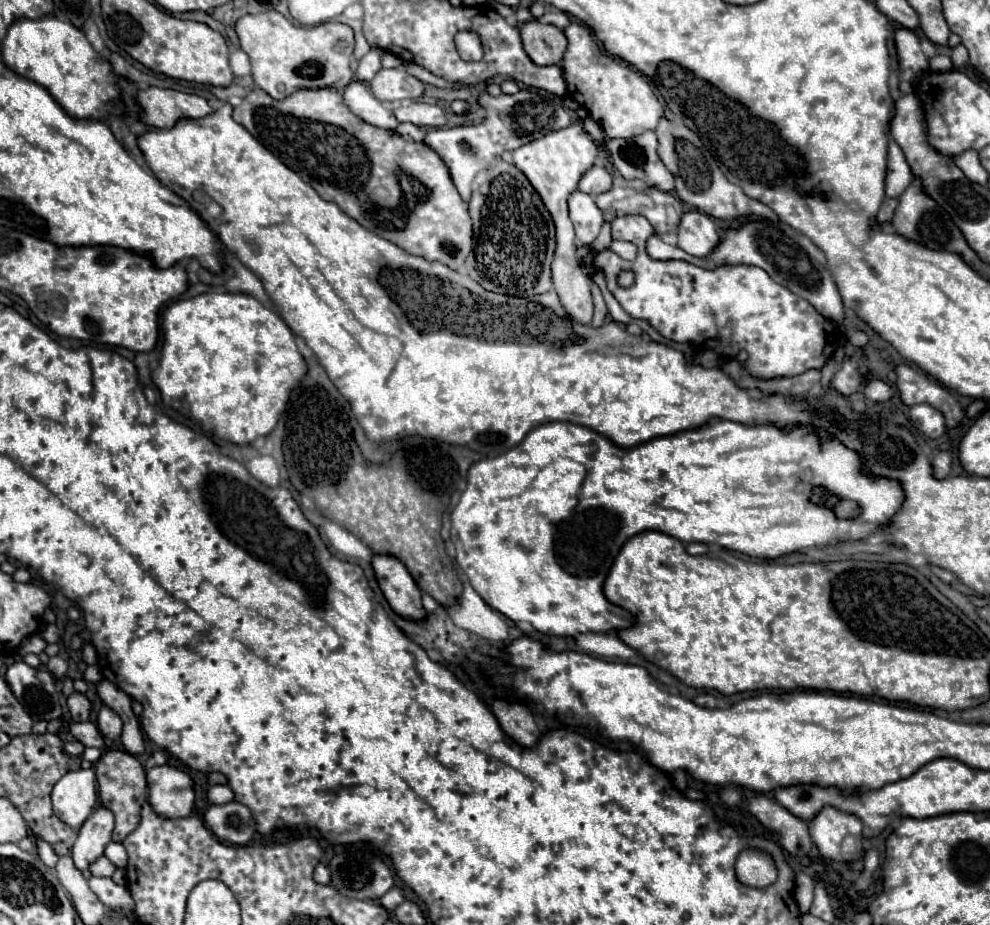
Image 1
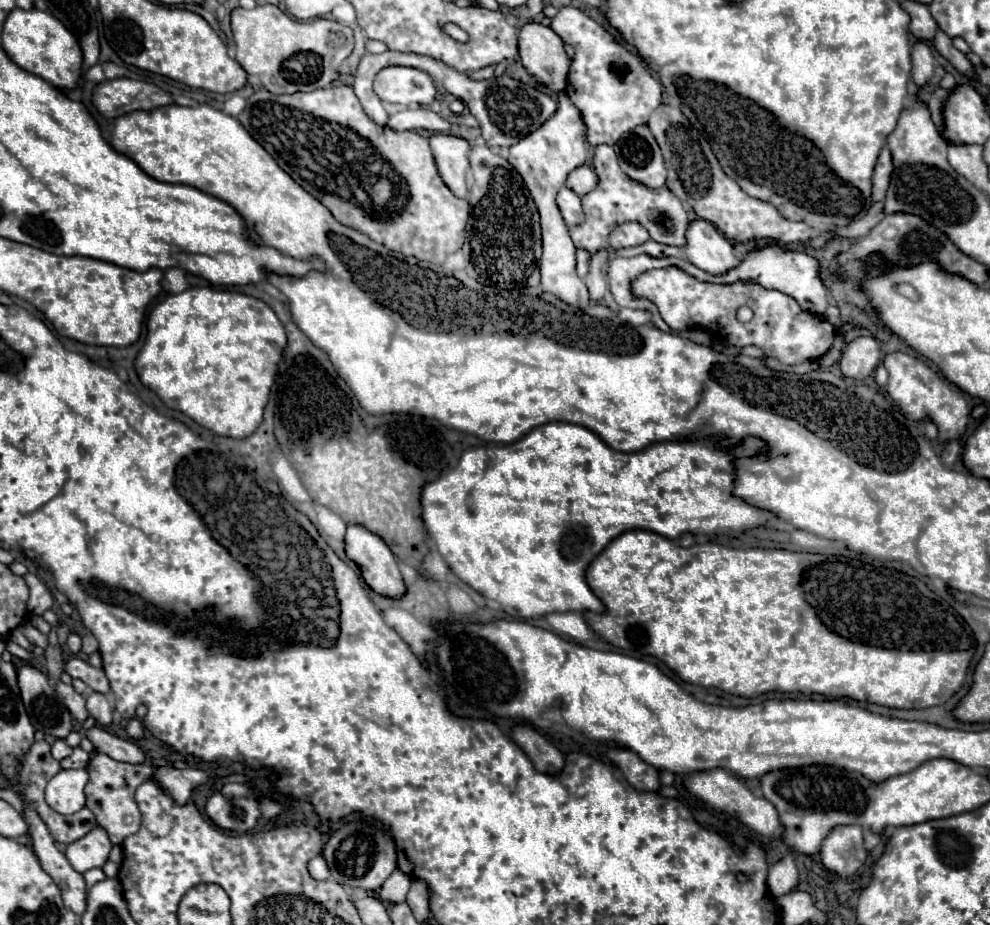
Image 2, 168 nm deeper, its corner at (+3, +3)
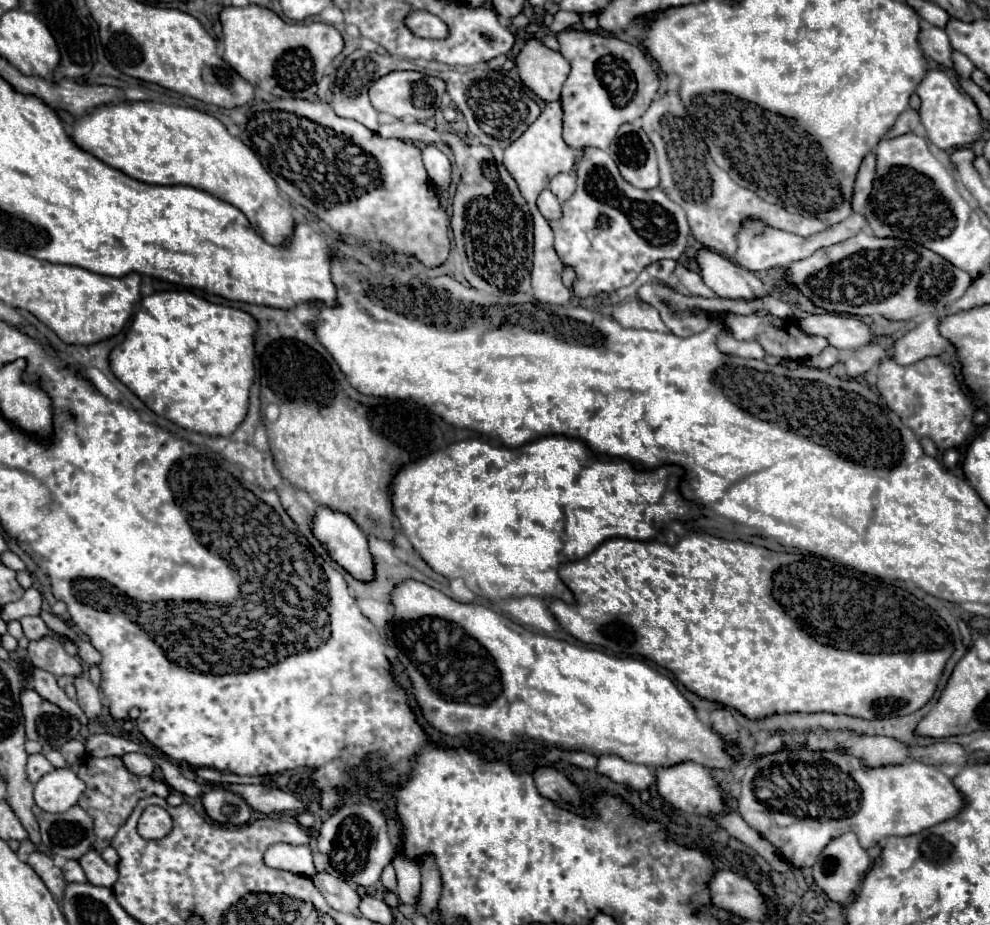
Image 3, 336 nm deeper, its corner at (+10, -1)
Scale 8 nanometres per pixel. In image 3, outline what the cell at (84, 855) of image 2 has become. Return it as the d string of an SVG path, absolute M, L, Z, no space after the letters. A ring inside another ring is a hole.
M91 850L89 854L85 854L85 858L79 858L79 864L85 870L87 880L95 886L111 888L117 882L117 870L109 866L97 850Z

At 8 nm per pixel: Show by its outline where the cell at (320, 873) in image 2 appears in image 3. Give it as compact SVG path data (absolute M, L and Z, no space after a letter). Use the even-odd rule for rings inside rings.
M275 844L265 852L265 864L279 870L293 870L295 874L309 876L309 878L315 874L309 846Z

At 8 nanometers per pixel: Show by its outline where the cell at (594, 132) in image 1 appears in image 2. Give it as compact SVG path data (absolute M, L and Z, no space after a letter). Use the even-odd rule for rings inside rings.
M608 144L596 146L596 150L594 150L594 170L598 174L598 186L582 198L586 220L584 220L584 224L570 228L570 236L572 236L572 240L578 248L588 250L590 254L594 254L600 248L608 248L608 244L606 244L608 232L616 224L622 224L622 222L628 222L628 220L640 222L650 232L650 238L656 240L656 242L672 244L672 246L684 246L686 244L684 232L686 232L686 226L690 222L688 212L682 206L682 202L666 186L652 190L652 188L628 178L620 170L616 154L614 154L612 146L608 146Z

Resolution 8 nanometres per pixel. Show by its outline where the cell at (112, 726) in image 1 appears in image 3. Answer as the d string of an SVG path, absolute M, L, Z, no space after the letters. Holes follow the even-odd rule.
M81 674L81 676L75 676L75 690L77 690L77 702L79 706L85 710L85 714L95 720L101 712L101 696L99 696L99 688L91 684L91 680Z

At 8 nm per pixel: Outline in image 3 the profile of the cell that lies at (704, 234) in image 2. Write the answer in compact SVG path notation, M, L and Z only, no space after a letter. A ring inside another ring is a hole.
M705 248L699 250L697 264L703 276L703 282L719 298L755 300L755 298L765 298L769 294L765 284L753 272L741 270L741 266L737 266L735 262L727 260L717 252L711 252Z

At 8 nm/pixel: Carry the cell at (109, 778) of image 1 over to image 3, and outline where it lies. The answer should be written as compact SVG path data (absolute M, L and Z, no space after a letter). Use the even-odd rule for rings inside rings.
M87 756L79 766L79 778L85 782L85 792L79 798L79 806L95 820L95 834L97 834L97 846L95 850L101 852L111 844L111 838L117 834L119 826L111 824L111 816L119 816L121 820L127 820L133 808L141 798L147 798L151 794L155 796L169 796L169 788L163 782L155 782L153 778L131 774L123 760L117 756L111 758L95 758Z

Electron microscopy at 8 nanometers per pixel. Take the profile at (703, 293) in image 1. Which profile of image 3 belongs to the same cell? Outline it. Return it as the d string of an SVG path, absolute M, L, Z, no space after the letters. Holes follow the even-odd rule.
M749 314L749 316L729 316L725 318L725 326L731 330L731 334L737 338L737 340L753 340L753 342L759 342L767 354L771 356L779 356L779 358L785 358L785 360L803 360L803 358L809 358L809 356L817 356L825 346L825 338L817 338L817 336L809 336L805 332L799 330L799 336L791 336L787 330L783 330L781 324L783 320L779 318L773 318L773 316L765 316L765 318L759 318L755 314Z

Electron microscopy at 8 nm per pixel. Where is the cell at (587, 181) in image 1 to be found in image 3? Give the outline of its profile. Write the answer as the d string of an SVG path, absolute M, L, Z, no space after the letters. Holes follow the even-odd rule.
M557 174L549 182L549 190L559 198L559 202L565 202L573 194L575 178L571 174Z

